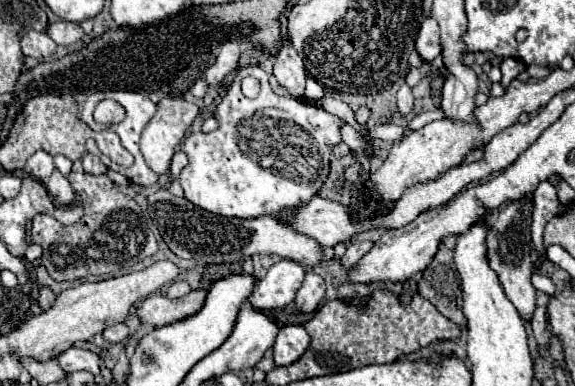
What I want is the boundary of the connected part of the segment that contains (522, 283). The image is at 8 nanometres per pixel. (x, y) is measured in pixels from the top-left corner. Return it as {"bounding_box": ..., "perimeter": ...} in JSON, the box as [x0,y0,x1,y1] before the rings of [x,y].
{"bounding_box":[488,199,536,319],"perimeter":[[[516,199],[508,201],[496,219],[496,223],[490,227],[488,235],[488,261],[490,267],[498,273],[500,283],[506,291],[506,297],[512,301],[512,305],[520,311],[524,319],[532,319],[532,311],[536,309],[536,289],[530,283],[532,277],[532,259],[530,259],[530,227],[532,227],[532,211],[534,211],[534,199]]]}

